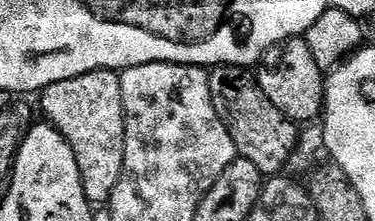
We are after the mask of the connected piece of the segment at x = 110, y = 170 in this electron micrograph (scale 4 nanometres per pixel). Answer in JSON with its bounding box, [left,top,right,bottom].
[41,70,126,204]

